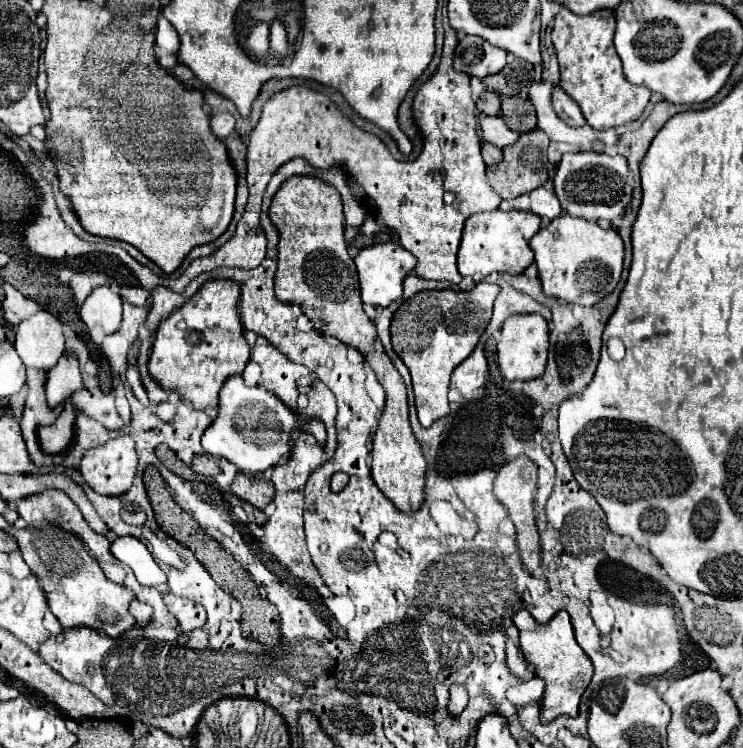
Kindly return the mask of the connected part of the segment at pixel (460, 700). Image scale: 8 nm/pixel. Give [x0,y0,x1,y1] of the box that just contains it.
[448,683,468,717]

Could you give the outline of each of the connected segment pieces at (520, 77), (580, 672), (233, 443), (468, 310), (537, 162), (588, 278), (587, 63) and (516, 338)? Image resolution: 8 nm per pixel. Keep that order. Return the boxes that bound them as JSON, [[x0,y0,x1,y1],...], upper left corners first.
[[482,57,534,97],[514,609,592,723],[202,375,326,475],[390,281,500,427],[488,129,548,199],[530,215,624,305],[552,7,650,131],[498,313,548,381]]

